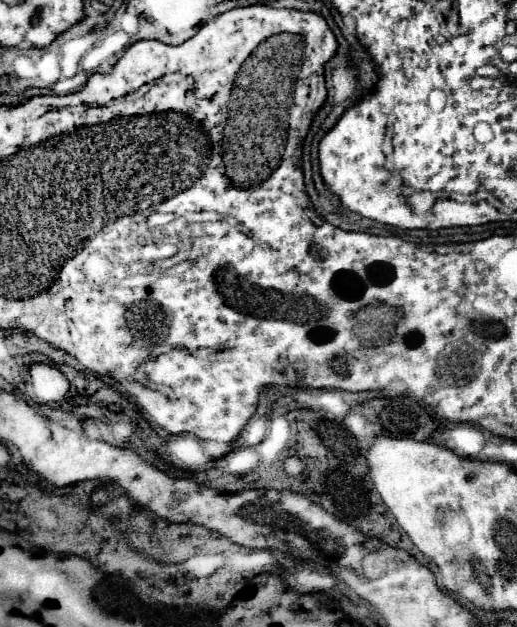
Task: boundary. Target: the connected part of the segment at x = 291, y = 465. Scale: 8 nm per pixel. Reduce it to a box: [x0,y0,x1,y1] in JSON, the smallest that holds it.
[283,456,305,476]

